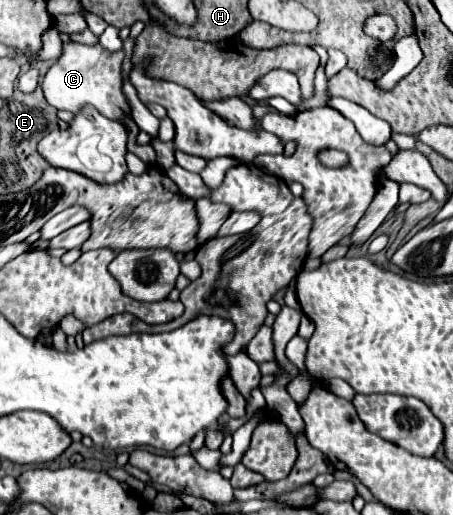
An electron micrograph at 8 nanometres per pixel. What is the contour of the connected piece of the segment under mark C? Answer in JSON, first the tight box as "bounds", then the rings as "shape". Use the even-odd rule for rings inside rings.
{"bounds":[41,42,131,122],"shape":[[[65,42],[61,56],[53,62],[53,66],[47,70],[43,78],[41,88],[45,100],[57,110],[79,112],[83,104],[93,104],[109,120],[123,122],[131,118],[131,104],[127,102],[127,96],[123,92],[123,70],[121,70],[123,60],[125,50],[109,52],[101,48],[101,44],[87,46],[77,42]]]}

